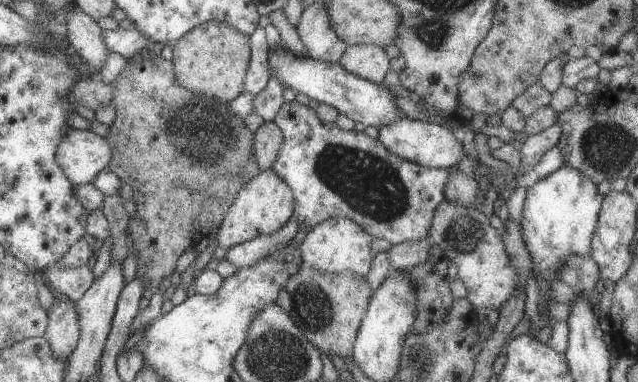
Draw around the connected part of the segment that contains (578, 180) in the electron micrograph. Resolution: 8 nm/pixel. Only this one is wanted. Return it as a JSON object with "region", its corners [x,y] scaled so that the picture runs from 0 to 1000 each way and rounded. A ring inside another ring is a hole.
{"region":[[[887,432],[878,435],[875,442],[871,442],[871,448],[861,453],[854,466],[850,466],[848,471],[843,471],[840,479],[835,479],[832,487],[823,492],[823,524],[820,529],[818,573],[815,581],[817,586],[813,592],[817,594],[817,618],[820,620],[821,641],[824,644],[824,652],[829,657],[829,670],[832,673],[835,688],[834,709],[837,725],[840,728],[840,717],[846,712],[859,733],[857,751],[854,757],[846,757],[846,770],[848,762],[853,759],[861,772],[861,780],[867,785],[867,780],[864,777],[864,764],[861,762],[861,746],[868,733],[876,730],[873,725],[873,704],[879,696],[879,688],[887,678],[887,673],[890,673],[892,668],[925,670],[926,620],[928,613],[933,607],[937,555],[940,552],[944,524],[945,510],[940,510],[940,505],[937,505],[934,482],[923,463],[918,463],[911,448],[906,448],[903,440]]]}

